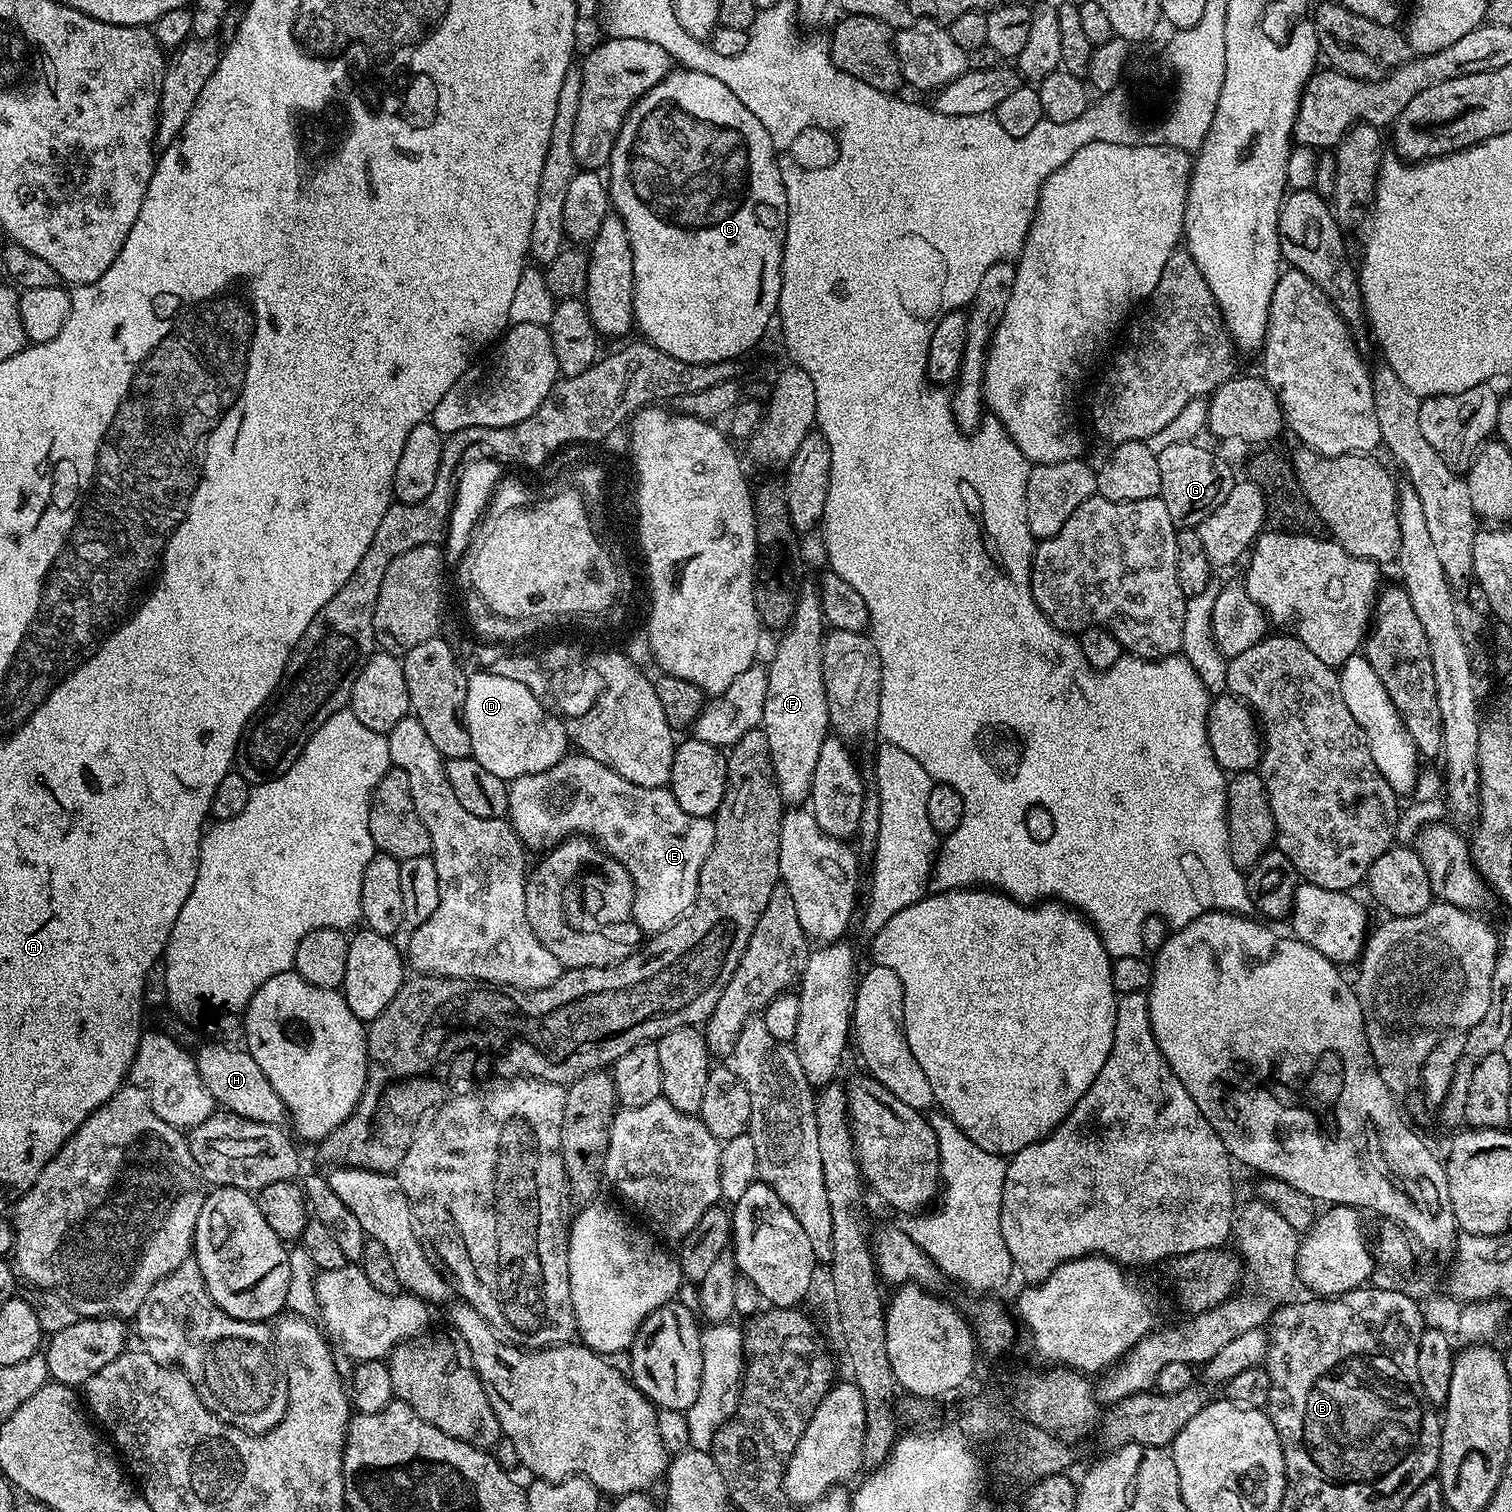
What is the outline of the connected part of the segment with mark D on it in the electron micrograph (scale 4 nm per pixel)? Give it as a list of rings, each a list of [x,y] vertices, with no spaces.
[[[476,670],[468,676],[466,690],[468,695],[468,725],[466,730],[470,734],[472,759],[490,770],[498,778],[509,782],[522,778],[526,774],[538,774],[554,766],[569,751],[570,741],[564,729],[564,720],[561,717],[551,716],[544,707],[545,701],[534,698],[522,682],[513,682],[510,678],[502,678],[491,670]]]

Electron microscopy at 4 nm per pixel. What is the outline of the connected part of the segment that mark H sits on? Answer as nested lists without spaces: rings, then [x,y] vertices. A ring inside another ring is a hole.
[[[203,1044],[194,1052],[198,1074],[221,1109],[263,1124],[280,1126],[289,1119],[288,1107],[282,1102],[282,1098],[278,1098],[278,1090],[270,1086],[270,1078],[262,1074],[262,1066],[254,1062],[247,1050],[243,1047],[231,1048],[228,1044]]]

